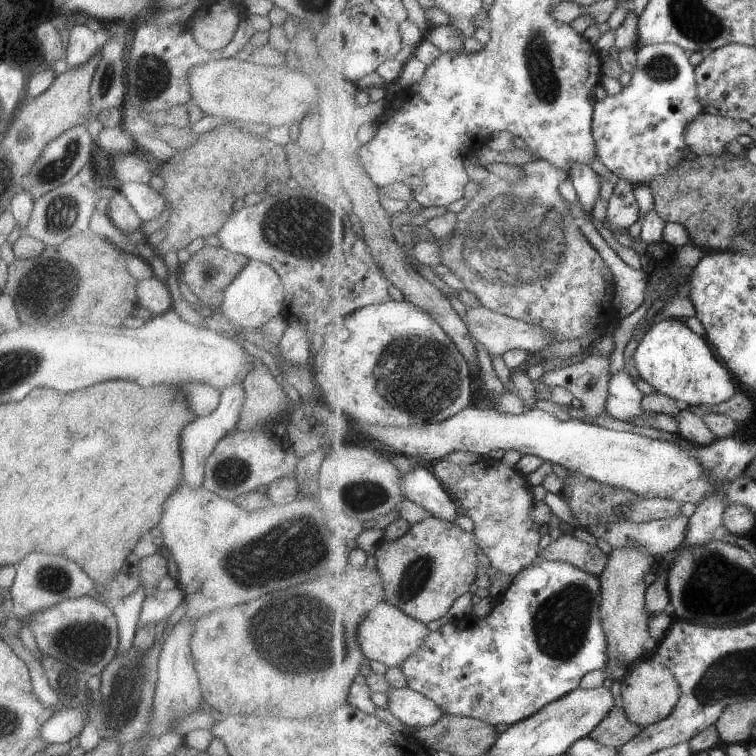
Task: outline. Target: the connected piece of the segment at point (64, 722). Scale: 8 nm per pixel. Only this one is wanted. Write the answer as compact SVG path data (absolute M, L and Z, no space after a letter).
M83 706L54 711L53 716L39 729L39 736L47 744L68 742L81 732L84 720L85 708Z

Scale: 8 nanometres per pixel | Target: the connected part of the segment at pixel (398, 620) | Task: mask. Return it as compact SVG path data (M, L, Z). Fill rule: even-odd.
M383 600L359 624L357 636L361 648L368 660L377 660L387 665L388 668L397 668L409 660L425 642L425 638L431 634L429 624L409 616L389 601Z

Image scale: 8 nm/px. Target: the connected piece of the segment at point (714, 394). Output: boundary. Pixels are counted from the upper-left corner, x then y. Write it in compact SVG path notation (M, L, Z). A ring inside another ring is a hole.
M668 318L655 323L634 350L632 361L638 374L660 394L690 406L717 405L733 398L737 382L723 361L711 350L705 337L697 336L682 319Z

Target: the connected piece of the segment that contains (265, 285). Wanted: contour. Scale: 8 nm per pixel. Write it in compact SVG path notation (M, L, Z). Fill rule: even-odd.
M251 260L241 268L241 272L231 280L231 284L223 290L223 300L218 309L233 326L251 330L263 326L273 316L281 314L285 292L277 273L267 264Z

